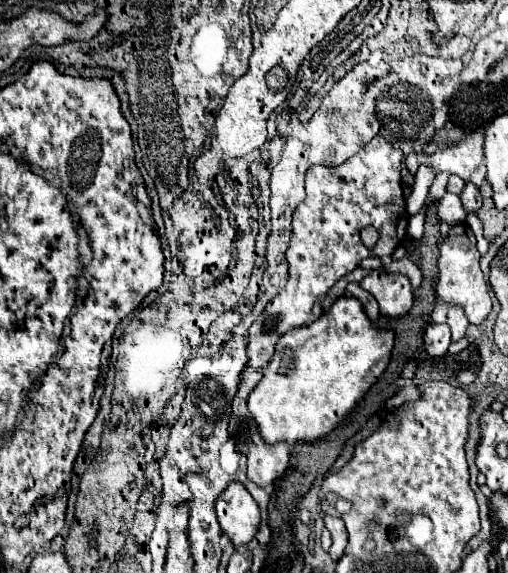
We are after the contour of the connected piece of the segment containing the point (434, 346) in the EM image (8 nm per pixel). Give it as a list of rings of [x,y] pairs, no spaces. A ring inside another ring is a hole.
[[[428,325],[424,331],[424,347],[432,357],[446,355],[450,345],[450,327],[448,325]]]

